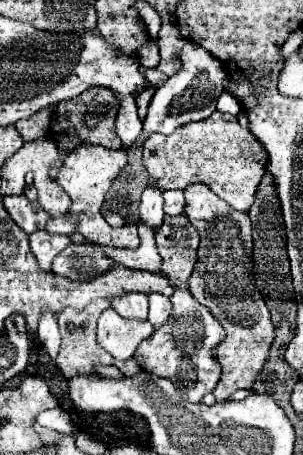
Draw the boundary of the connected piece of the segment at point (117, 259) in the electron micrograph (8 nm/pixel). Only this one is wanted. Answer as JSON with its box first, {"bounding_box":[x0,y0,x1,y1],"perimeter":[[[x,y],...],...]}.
{"bounding_box":[100,225,162,273],"perimeter":[[[138,225],[138,233],[140,233],[140,247],[138,249],[110,249],[110,247],[100,247],[100,249],[104,251],[104,255],[114,259],[114,263],[120,263],[128,269],[160,273],[158,265],[162,263],[162,259],[156,253],[152,231],[146,229],[146,225]]]}

